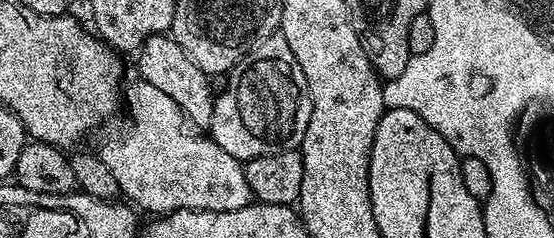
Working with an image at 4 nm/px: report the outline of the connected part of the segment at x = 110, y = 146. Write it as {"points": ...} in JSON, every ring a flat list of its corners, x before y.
{"points":[[134,81,125,86,131,127,124,132,123,142,103,142,97,148,100,160,113,172,113,180,117,180,119,194,140,211,148,210,151,216,166,216,175,210,233,212,251,205,244,163,229,156,206,133,196,132,177,100,165,96,161,88]]}

